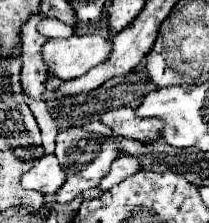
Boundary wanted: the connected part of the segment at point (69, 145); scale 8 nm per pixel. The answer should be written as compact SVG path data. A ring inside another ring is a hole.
M70 127L66 131L60 131L56 137L56 157L62 169L66 171L66 183L58 191L58 203L68 203L82 191L90 187L98 187L102 177L108 175L112 161L118 159L120 155L122 155L120 147L104 135L84 131L82 127Z

